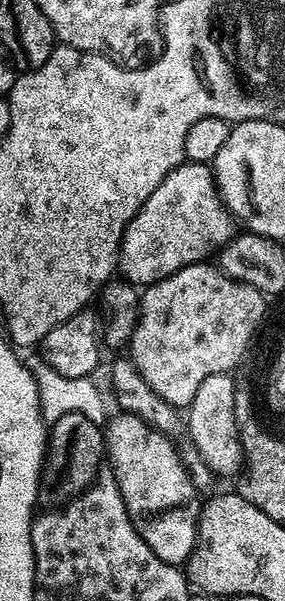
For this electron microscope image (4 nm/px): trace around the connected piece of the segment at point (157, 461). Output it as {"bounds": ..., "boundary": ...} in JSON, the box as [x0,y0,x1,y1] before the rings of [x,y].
{"bounds":[104,412,199,567],"boundary":[[[117,412],[108,419],[104,427],[104,453],[107,455],[108,469],[115,476],[115,484],[119,484],[119,496],[123,496],[123,504],[127,508],[133,526],[139,536],[167,564],[180,567],[188,563],[191,552],[197,543],[197,520],[199,517],[199,492],[189,478],[189,470],[185,467],[184,457],[173,447],[168,435],[162,434],[154,426],[147,425],[134,414]]]}

